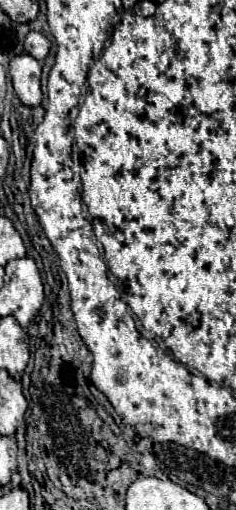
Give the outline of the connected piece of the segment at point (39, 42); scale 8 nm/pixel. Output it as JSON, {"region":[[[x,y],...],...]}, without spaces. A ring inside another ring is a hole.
{"region":[[[31,31],[25,39],[25,53],[29,53],[31,57],[35,57],[37,61],[45,59],[49,53],[49,39],[37,31]]]}

